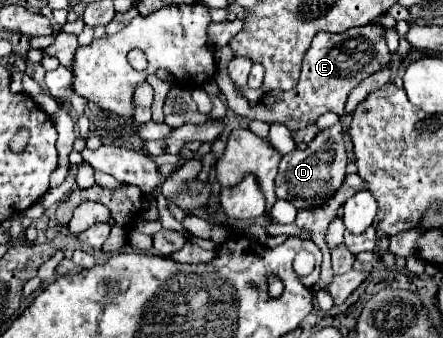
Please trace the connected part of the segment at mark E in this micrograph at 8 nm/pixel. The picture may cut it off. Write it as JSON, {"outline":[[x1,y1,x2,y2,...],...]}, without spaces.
{"outline":[[365,24,359,28,345,30,341,34,325,34,319,32,309,50,303,56,303,70,299,84,287,92,267,92,253,108,251,120,263,120,267,124,279,122,285,124,291,132,297,132,309,124,313,124,323,112,335,112,343,116,345,100,349,92,367,76,381,70,389,64,391,52,385,44,385,28,375,24]]}

